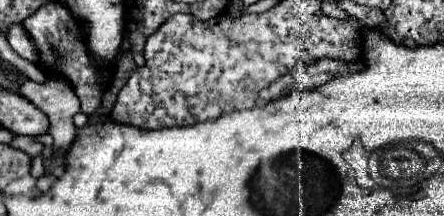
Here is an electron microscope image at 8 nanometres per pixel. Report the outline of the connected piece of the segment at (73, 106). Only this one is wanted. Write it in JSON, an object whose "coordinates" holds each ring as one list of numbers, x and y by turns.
{"coordinates":[[49,75,47,83,25,79,19,85,23,97,33,101,49,117,49,133,55,139,53,157,63,157,77,137,73,115,79,113,79,99,73,87,61,77]]}

